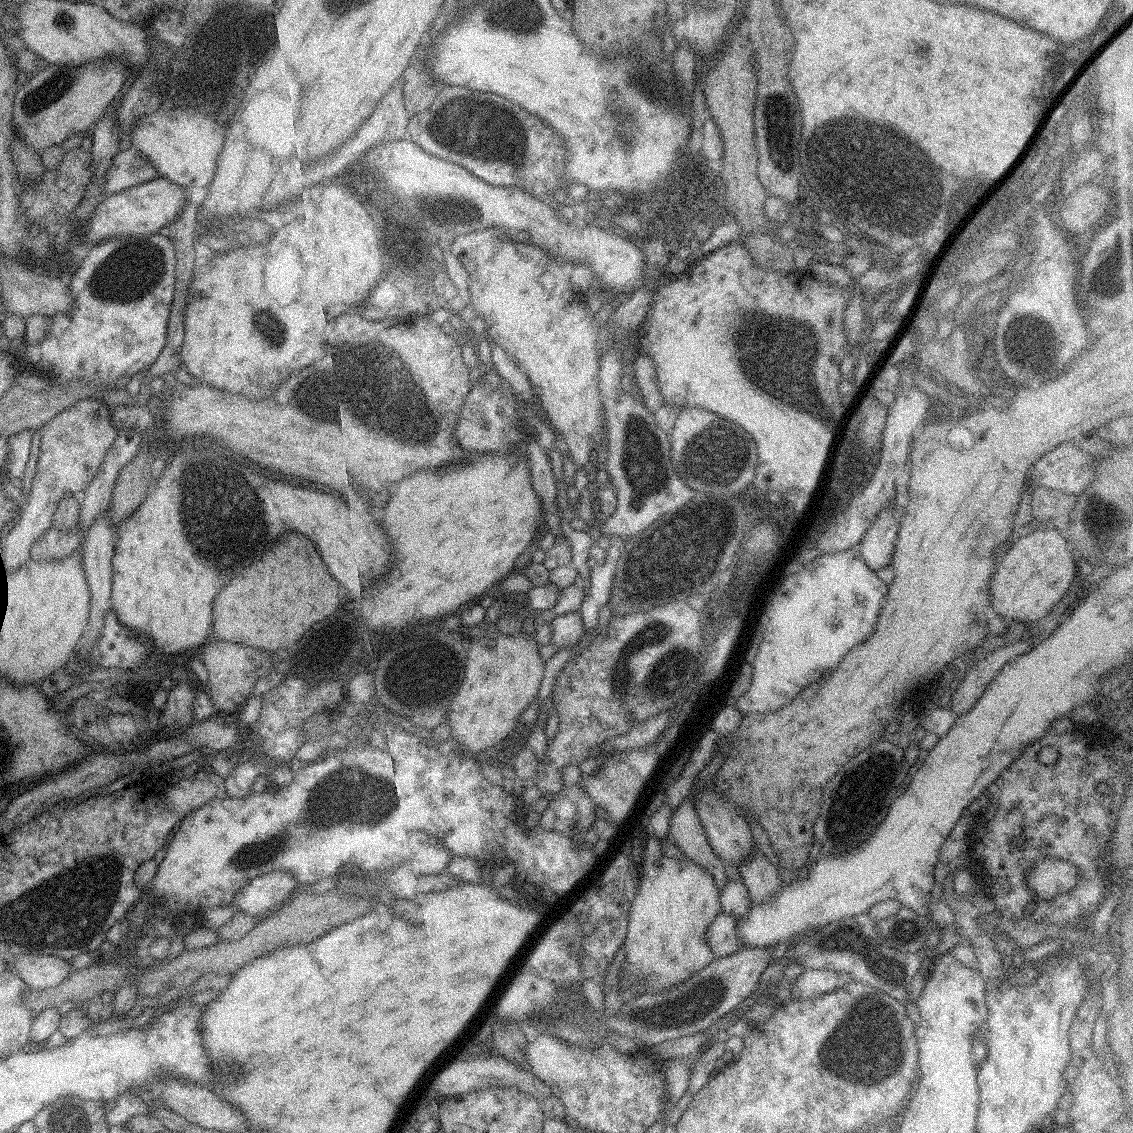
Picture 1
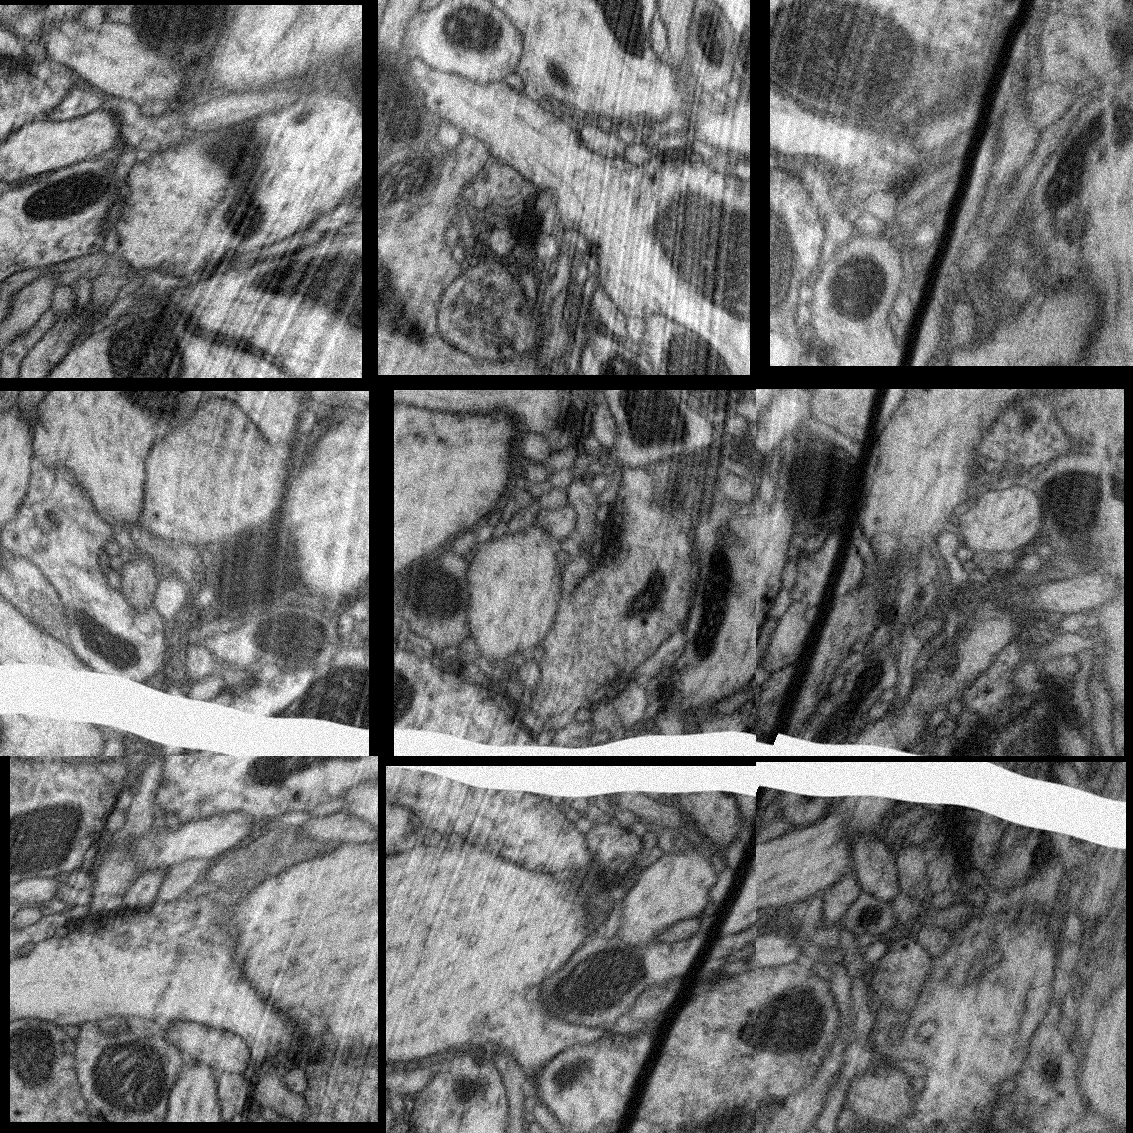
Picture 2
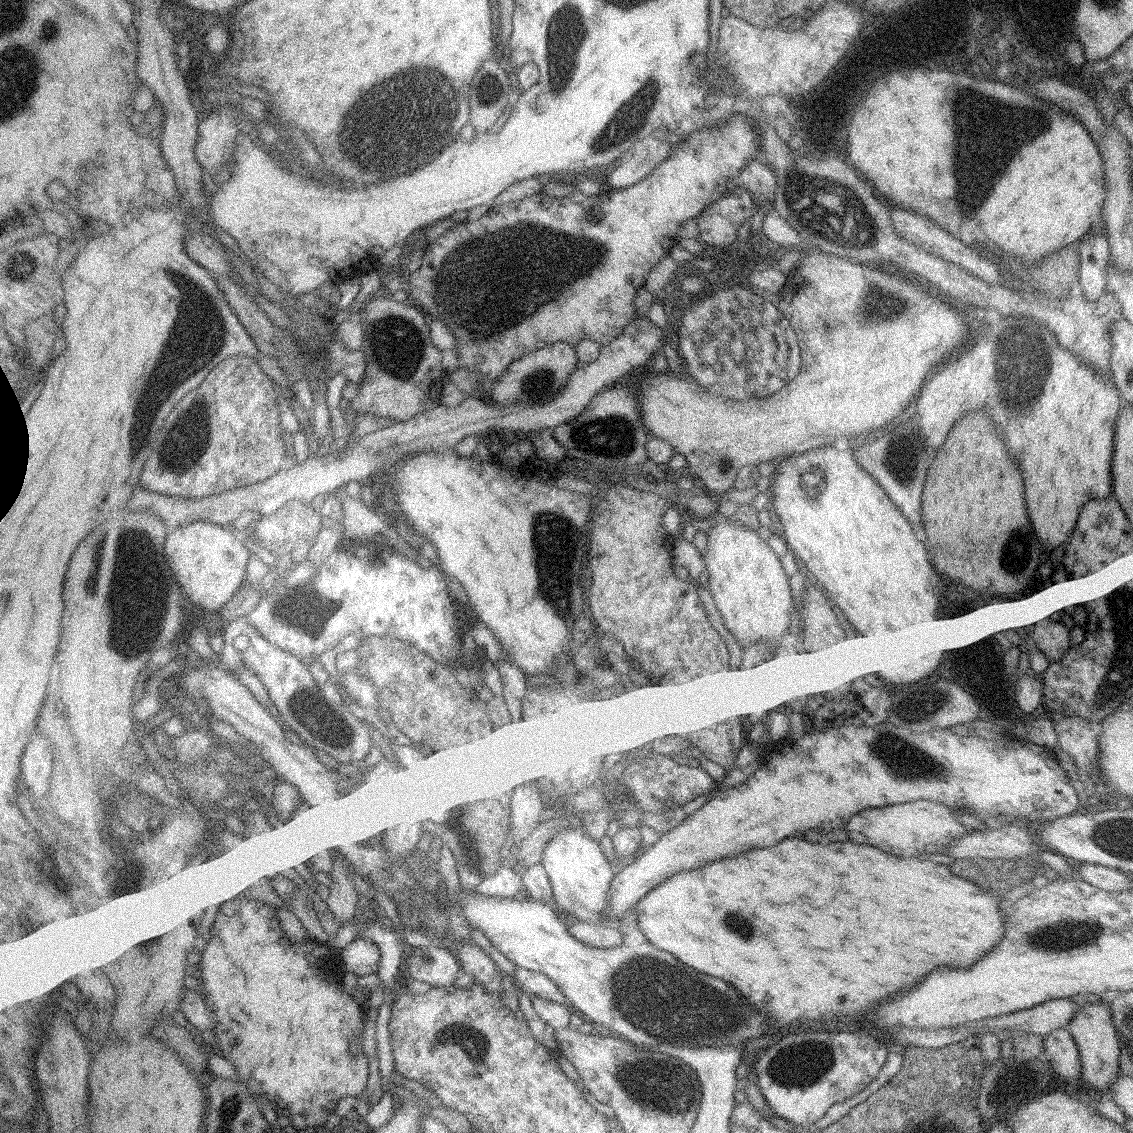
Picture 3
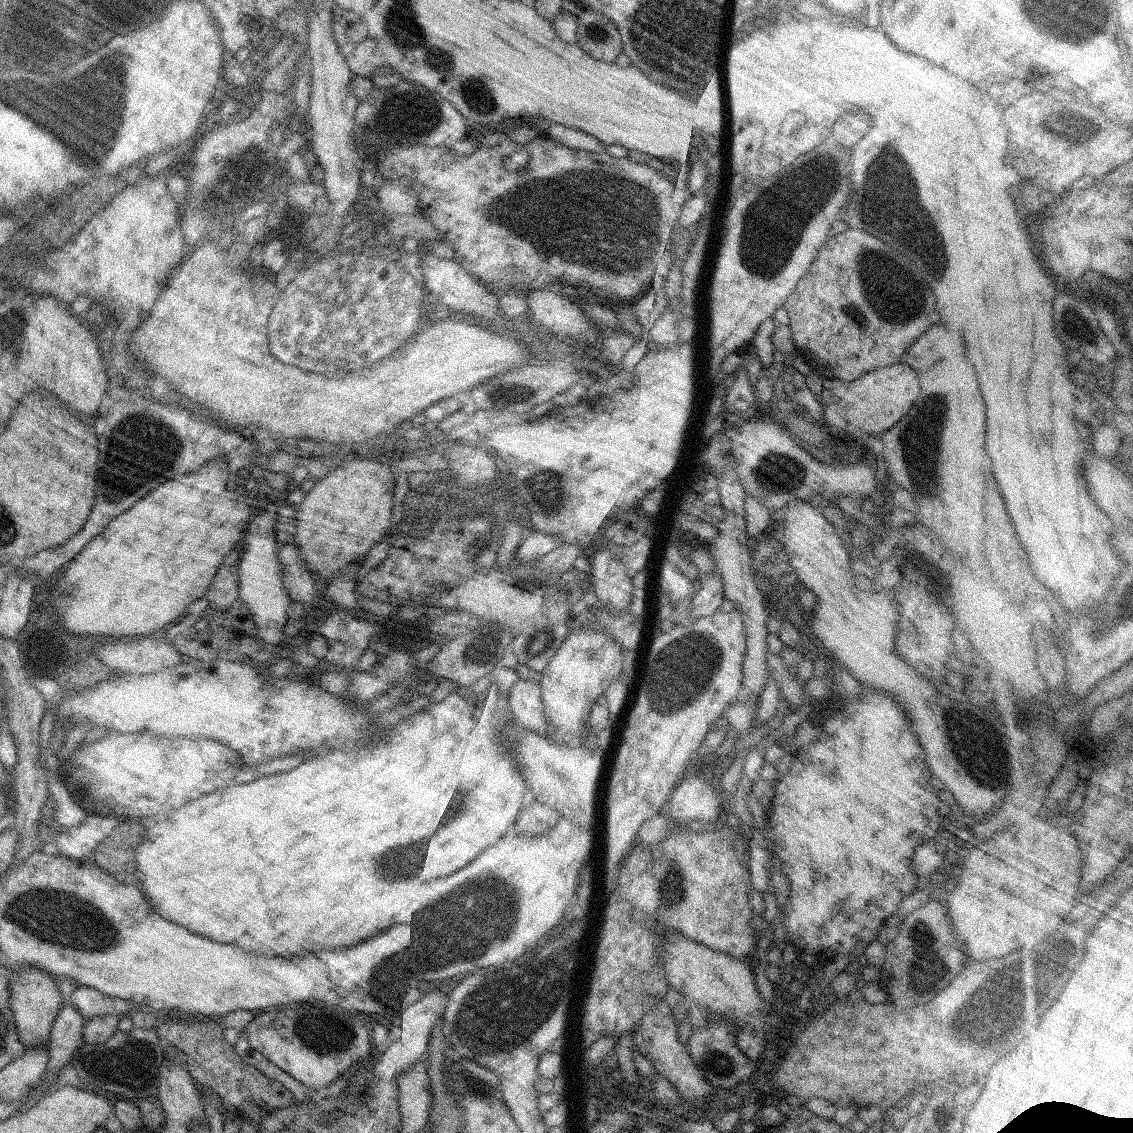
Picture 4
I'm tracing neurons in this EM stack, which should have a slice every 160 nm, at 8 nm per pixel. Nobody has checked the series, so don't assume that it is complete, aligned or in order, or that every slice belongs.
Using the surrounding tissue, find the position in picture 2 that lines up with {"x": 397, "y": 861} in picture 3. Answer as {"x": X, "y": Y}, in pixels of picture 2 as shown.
{"x": 838, "y": 815}

